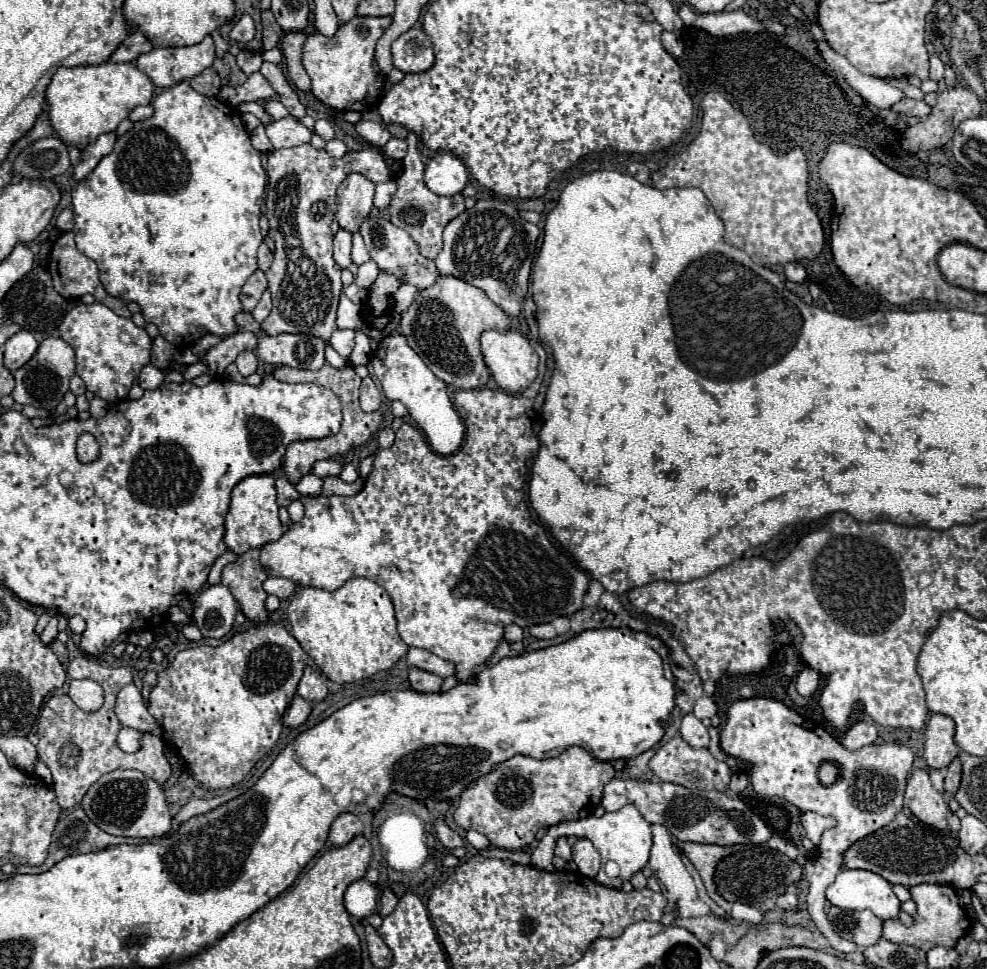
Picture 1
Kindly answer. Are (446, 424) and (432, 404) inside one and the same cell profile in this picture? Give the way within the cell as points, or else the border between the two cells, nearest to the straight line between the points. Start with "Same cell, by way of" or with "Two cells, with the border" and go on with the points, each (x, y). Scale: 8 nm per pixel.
Same cell, by way of (439, 414)

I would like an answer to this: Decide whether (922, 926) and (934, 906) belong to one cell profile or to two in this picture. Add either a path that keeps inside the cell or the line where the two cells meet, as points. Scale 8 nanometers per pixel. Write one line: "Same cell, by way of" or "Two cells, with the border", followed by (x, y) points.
Same cell, by way of (924, 926)

